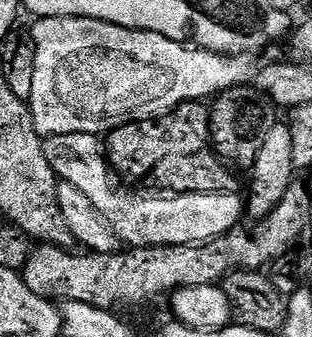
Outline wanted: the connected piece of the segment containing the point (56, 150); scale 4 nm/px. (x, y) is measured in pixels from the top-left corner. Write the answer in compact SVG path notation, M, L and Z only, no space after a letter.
M59 134L44 141L47 162L51 162L53 173L64 183L83 190L91 198L98 214L109 223L110 230L117 235L122 245L134 248L154 248L164 244L201 244L205 240L214 240L216 236L227 234L242 223L243 200L240 195L231 192L183 192L180 194L153 194L157 196L140 196L140 191L130 190L111 171L107 159L107 148L101 136L91 134Z

